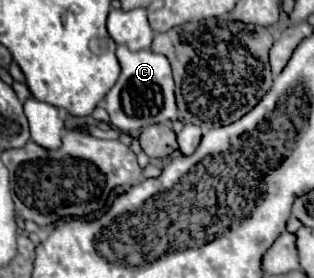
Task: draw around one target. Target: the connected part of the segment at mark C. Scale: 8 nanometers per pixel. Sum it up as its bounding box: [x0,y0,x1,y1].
[106,46,178,132]

